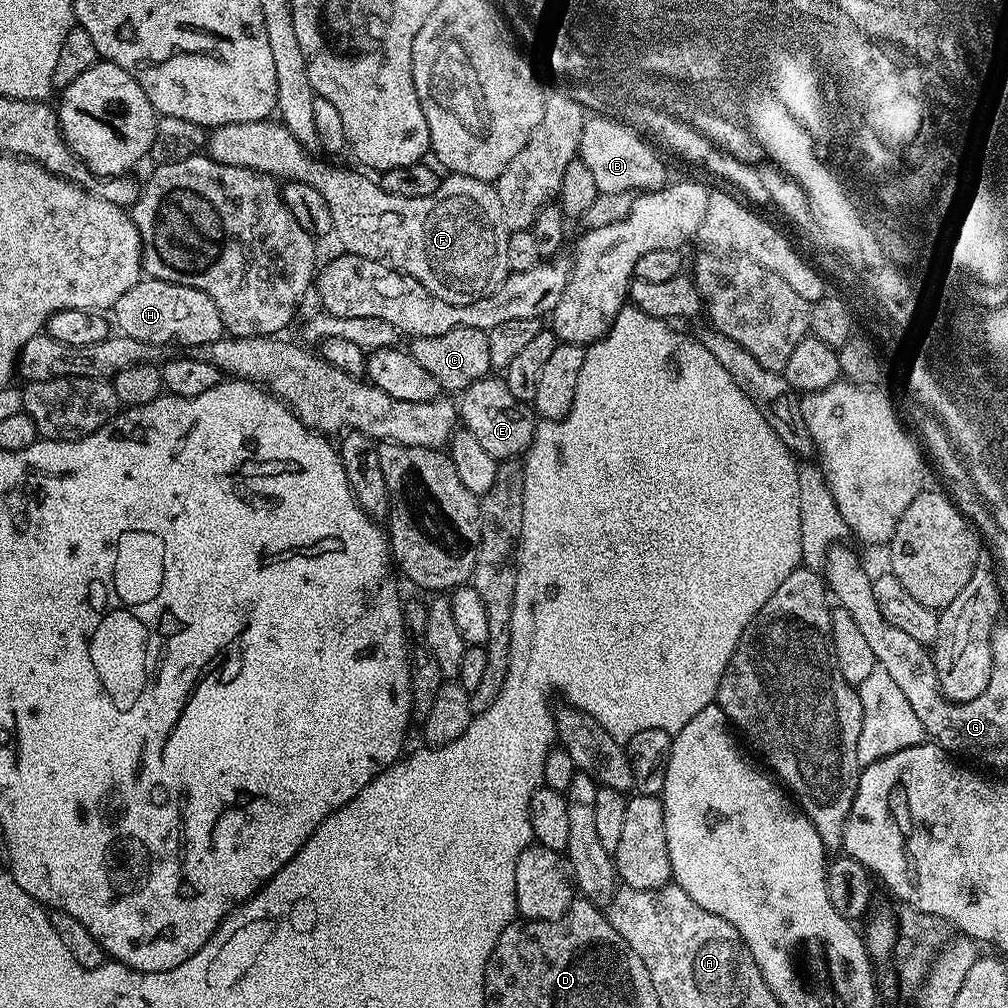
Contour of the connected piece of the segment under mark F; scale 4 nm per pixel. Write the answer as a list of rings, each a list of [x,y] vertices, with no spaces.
[[[272,118],[211,129],[206,152],[226,166],[242,166],[284,182],[297,180],[314,186],[330,202],[330,214],[334,217],[332,231],[345,253],[376,260],[403,272],[422,282],[442,302],[478,302],[506,282],[509,273],[506,242],[510,230],[502,218],[502,201],[489,181],[448,174],[441,179],[438,190],[426,198],[398,198],[386,194],[363,171],[351,172],[315,160],[313,153],[290,134],[283,122]]]

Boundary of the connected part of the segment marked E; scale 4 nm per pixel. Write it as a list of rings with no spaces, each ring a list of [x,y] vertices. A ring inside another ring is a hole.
[[[495,375],[483,376],[478,382],[465,388],[458,396],[458,420],[463,431],[474,434],[479,444],[497,462],[512,462],[523,457],[532,444],[538,423],[533,409],[525,401],[510,394],[510,386]]]

